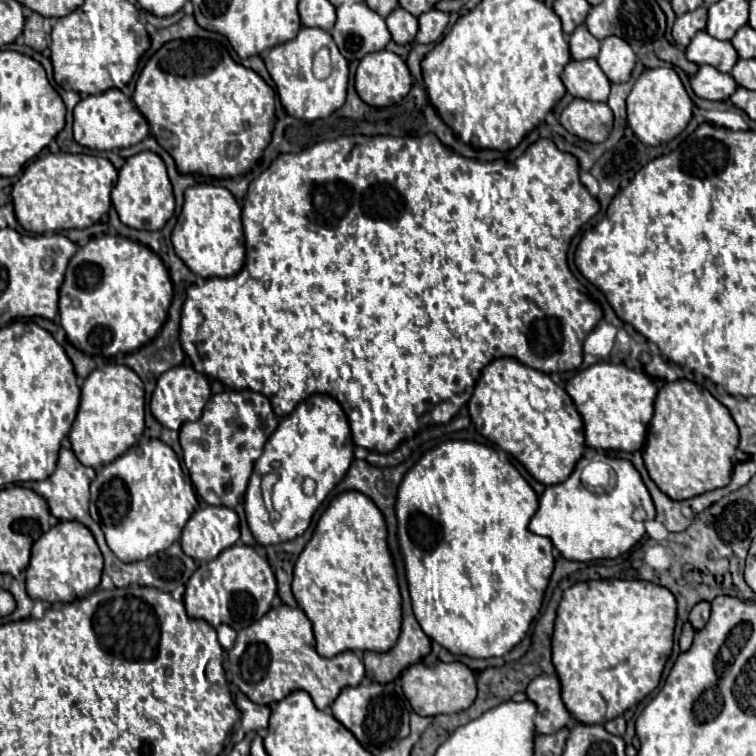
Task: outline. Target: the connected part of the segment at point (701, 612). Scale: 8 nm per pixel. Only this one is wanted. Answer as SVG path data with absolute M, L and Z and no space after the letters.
M698 601L690 611L690 623L694 625L694 629L702 627L702 623L706 623L708 617L710 617L710 603L708 601Z

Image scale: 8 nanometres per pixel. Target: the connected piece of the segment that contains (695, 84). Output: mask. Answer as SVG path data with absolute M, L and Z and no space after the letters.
M702 65L690 81L692 91L702 99L726 101L736 91L736 81L728 73L720 73L710 65Z

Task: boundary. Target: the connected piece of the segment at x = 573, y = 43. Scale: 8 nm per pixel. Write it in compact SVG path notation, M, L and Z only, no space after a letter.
M580 25L572 35L570 35L570 55L572 59L580 61L580 59L592 59L596 57L600 51L600 41L594 39L594 35L590 35L590 31Z

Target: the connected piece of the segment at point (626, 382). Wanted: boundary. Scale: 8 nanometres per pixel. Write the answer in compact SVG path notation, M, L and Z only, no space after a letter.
M594 363L578 371L568 383L566 393L572 397L582 421L584 443L592 449L616 449L616 451L640 451L644 447L646 429L652 419L656 385L642 373L628 369L624 363Z

